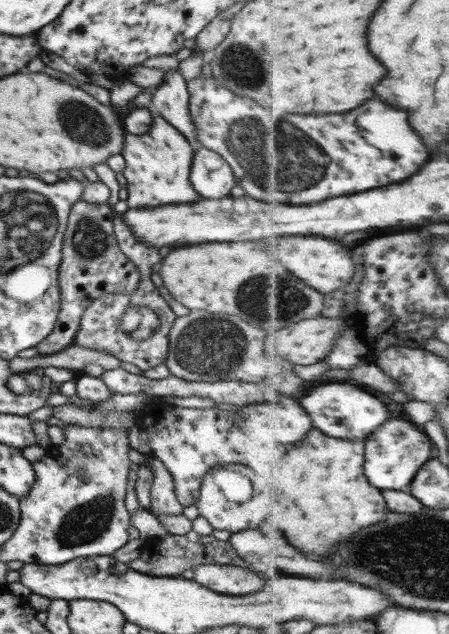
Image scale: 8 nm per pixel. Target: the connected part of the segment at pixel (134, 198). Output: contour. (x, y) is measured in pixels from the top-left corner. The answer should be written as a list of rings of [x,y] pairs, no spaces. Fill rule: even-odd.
[[[153,115],[152,122],[144,134],[130,134],[125,130],[123,138],[119,153],[124,159],[122,174],[126,179],[128,209],[146,209],[160,204],[184,204],[198,200],[196,192],[188,182],[193,150],[176,128],[160,116]]]

